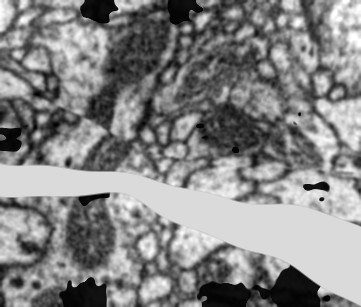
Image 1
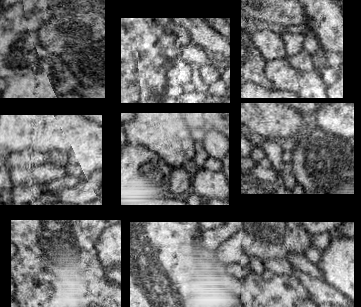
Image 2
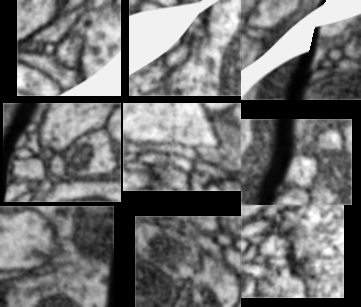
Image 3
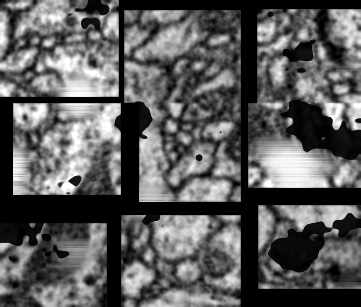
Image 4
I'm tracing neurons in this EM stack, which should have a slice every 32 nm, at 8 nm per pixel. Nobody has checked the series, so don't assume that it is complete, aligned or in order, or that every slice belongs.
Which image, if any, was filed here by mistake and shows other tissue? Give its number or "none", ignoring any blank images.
none

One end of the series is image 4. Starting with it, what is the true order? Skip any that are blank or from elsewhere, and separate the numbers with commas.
4, 1, 2, 3

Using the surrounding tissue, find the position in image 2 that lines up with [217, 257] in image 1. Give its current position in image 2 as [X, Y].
[149, 156]

